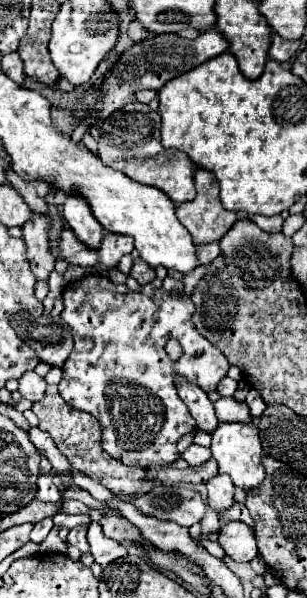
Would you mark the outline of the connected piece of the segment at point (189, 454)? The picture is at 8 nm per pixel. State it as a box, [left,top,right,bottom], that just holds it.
[182,445,212,465]

